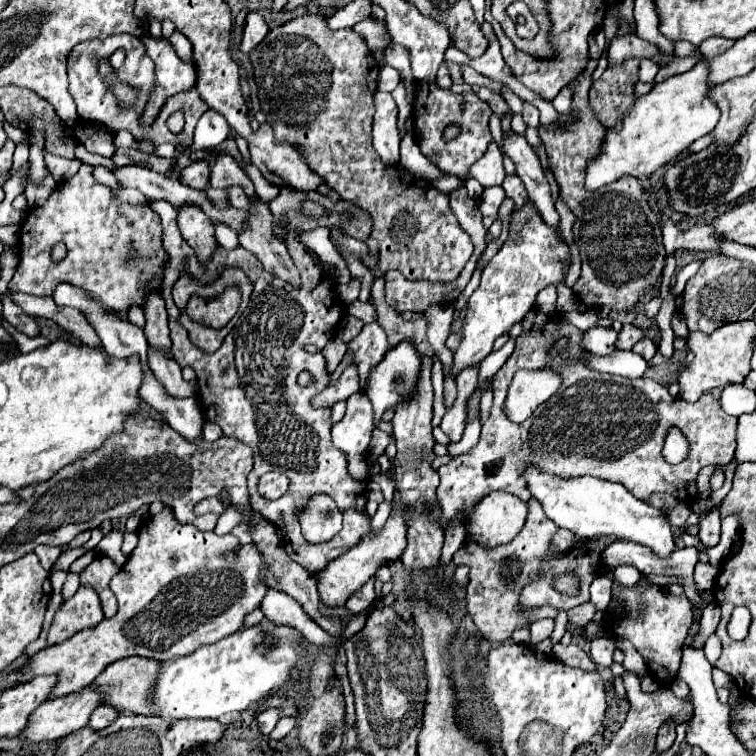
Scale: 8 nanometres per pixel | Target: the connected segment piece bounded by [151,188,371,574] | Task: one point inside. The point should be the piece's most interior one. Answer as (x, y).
(249, 387)

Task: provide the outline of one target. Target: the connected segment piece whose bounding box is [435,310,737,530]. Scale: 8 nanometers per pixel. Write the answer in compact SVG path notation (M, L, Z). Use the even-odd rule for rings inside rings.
M533 310L533 312L529 312L529 314L525 316L525 322L523 322L523 334L521 334L521 336L517 338L517 346L515 346L513 354L509 356L509 360L507 360L507 362L503 364L503 368L501 368L501 370L499 370L499 372L495 374L495 378L493 378L493 394L495 394L495 398L493 398L493 406L491 406L489 418L487 418L487 422L483 422L483 428L481 428L481 436L479 436L479 442L477 442L477 446L473 446L473 448L471 448L471 450L469 450L467 454L461 454L461 456L453 458L453 460L451 460L449 464L445 464L445 466L441 466L441 468L437 470L437 474L439 474L439 478L441 478L441 484L439 484L439 488L437 488L437 498L435 498L435 504L437 504L439 508L441 508L441 516L439 516L439 526L441 526L441 530L447 530L447 528L449 528L449 526L451 526L451 524L453 524L455 520L467 522L467 518L469 518L471 510L473 510L473 508L475 508L475 506L477 506L477 504L479 504L479 502L481 502L481 500L483 500L483 498L485 498L485 496L487 496L489 492L493 492L493 490L503 490L503 492L507 490L509 494L513 494L513 496L521 498L523 502L529 502L531 494L529 494L529 488L527 488L527 482L525 482L525 478L521 478L521 474L523 474L523 472L527 470L527 466L535 466L535 468L539 468L539 470L543 470L543 472L547 472L547 474L551 474L551 476L557 476L557 478L579 478L579 476L595 476L595 478L601 478L601 480L609 480L609 482L619 482L619 484L623 484L623 486L625 486L625 488L627 488L627 490L629 490L629 492L631 492L631 494L633 494L635 498L639 498L639 500L647 500L647 498L649 498L649 496L651 496L653 492L665 492L665 494L671 494L671 496L675 496L675 498L681 498L681 492L685 492L687 496L693 496L693 494L695 494L695 490L697 490L697 486L695 486L695 480L697 480L697 474L699 474L699 470L701 470L703 466L707 466L707 464L729 464L729 462L733 460L733 452L735 452L735 430L737 430L737 418L735 418L735 416L729 416L729 414L725 414L725 412L721 410L721 404L719 404L719 400L715 400L715 398L713 398L713 394L703 394L703 398L699 398L699 400L697 400L695 404L689 404L689 402L683 402L683 398L671 398L671 396L669 396L669 392L667 392L667 388L665 388L665 386L659 386L659 384L655 384L655 380L651 380L651 378L645 378L645 376L641 376L641 378L637 378L637 380L631 380L631 378L621 378L621 376L611 376L611 374L599 374L599 372L595 372L595 370L587 370L587 366L583 366L583 362L579 362L579 360L577 360L577 358L579 358L579 354L583 352L583 350L581 350L581 348L577 346L577 344L579 344L579 334L581 334L581 332L579 332L579 330L577 330L575 326L569 326L569 324L565 324L565 326L561 326L561 328L559 328L559 326L557 326L557 324L553 322L553 318L549 318L547 314L543 314L543 312L539 312L539 310ZM561 336L569 340L569 342L567 342L567 346L565 346L565 352L563 352L563 356L565 356L565 358L561 358L561 356L553 356L553 354L551 354L551 352L553 352L553 346L555 346L555 342L557 342L557 340L561 338ZM553 358L561 358L561 360L559 360L559 364L561 364L561 366L559 366L559 370L561 370L561 376L563 376L563 384L561 384L561 386L559 386L559 390L557 390L557 392L555 392L555 394L553 394L553 396L551 396L551 398L549 398L547 402L543 402L543 404L541 404L541 406L539 406L539 408L537 408L537 410L533 412L533 416L531 416L531 418L527 418L527 420L525 420L523 424L515 424L515 422L511 422L511 420L509 420L509 418L505 416L505 412L503 412L503 400L505 400L507 388L509 388L509 384L511 384L511 380L513 380L515 372L517 372L519 368L545 368L545 366L555 366L555 360L553 360ZM673 426L675 426L675 428L679 428L679 430L683 432L683 436L687 438L687 442L689 442L689 454L687 454L687 458L685 458L683 462L679 462L679 464L669 464L669 462L665 462L665 458L663 458L663 444L665 444L665 436L667 436L669 428L673 428Z

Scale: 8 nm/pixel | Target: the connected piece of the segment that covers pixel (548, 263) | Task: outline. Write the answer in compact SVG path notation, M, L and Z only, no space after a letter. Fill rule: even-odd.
M539 214L529 218L517 236L505 240L501 250L483 270L479 288L467 300L467 310L461 326L461 342L453 350L451 376L457 378L459 370L475 366L487 354L491 354L493 342L505 330L511 330L511 326L535 306L539 290L563 280L563 258L567 256L567 252L569 246L557 240L553 230L545 226Z

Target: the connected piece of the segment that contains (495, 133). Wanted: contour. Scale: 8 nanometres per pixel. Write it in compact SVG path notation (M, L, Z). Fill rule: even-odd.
M494 113L490 117L489 127L491 128L490 131L491 131L493 140L498 145L499 149L502 152L502 155L505 156L506 154L503 150L503 139L502 139L503 131L502 131L502 126L501 126L501 120Z

